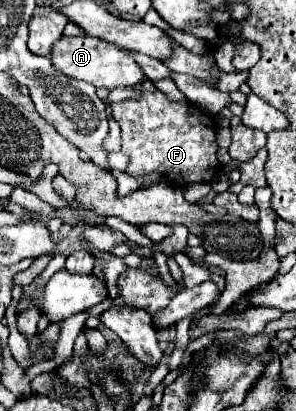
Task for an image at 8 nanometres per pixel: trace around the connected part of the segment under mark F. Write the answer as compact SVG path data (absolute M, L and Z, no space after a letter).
M152 82L142 84L142 98L140 100L124 100L118 104L110 104L112 116L122 128L122 150L130 158L130 176L144 176L150 172L160 172L172 186L186 188L196 182L212 182L220 172L220 162L216 158L216 124L210 114L200 110L192 104L170 102L166 94L154 88Z

